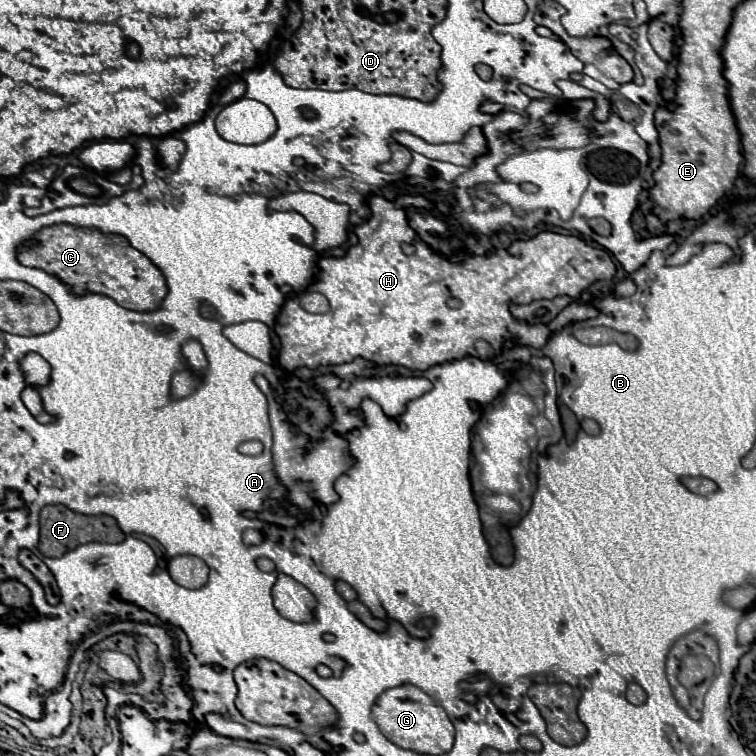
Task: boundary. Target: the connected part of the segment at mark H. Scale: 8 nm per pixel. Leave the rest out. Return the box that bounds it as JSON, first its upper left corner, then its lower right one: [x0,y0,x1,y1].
[276,195,616,371]

